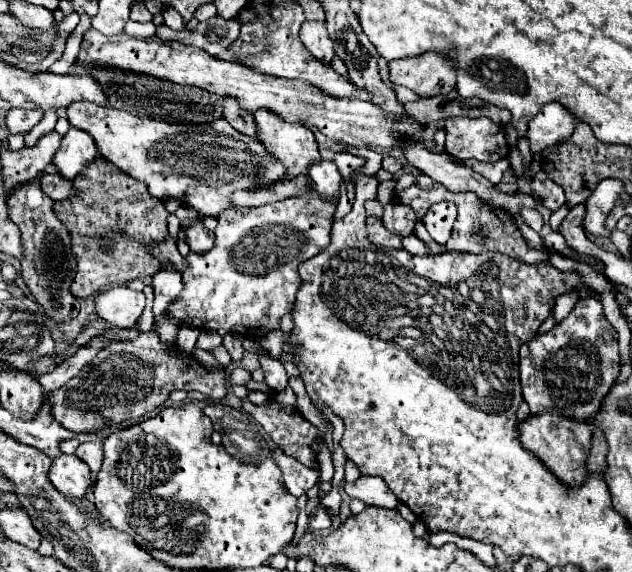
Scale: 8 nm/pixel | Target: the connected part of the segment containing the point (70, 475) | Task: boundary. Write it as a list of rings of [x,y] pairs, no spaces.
[[[62,453],[60,457],[56,457],[52,461],[48,479],[58,491],[72,499],[84,499],[92,487],[90,469],[76,455]]]

